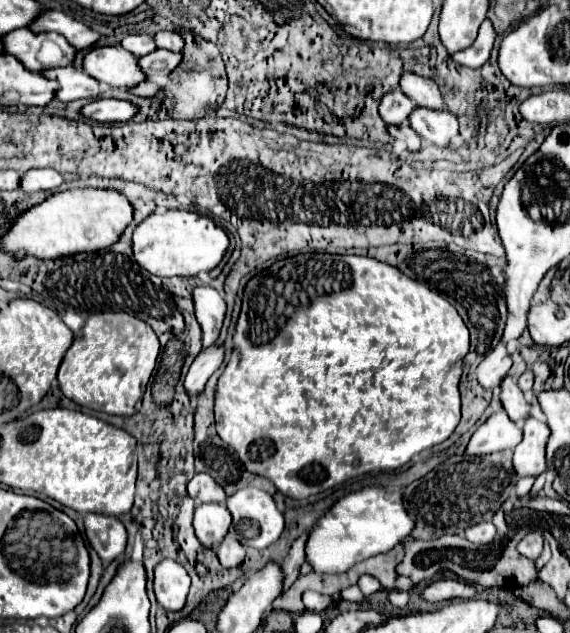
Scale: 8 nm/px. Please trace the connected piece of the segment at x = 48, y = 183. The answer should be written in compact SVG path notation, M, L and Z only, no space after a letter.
M27 169L23 175L21 175L21 183L19 187L25 191L25 193L31 193L31 191L51 191L51 189L57 189L61 185L61 175L53 169Z

